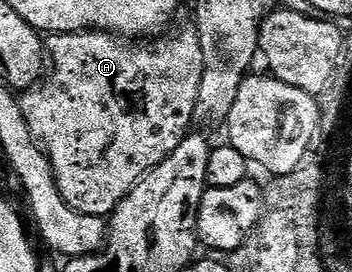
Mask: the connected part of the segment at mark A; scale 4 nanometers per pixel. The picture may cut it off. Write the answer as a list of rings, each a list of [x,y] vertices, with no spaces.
[[[194,28],[189,30],[178,30],[175,34],[167,33],[165,36],[155,37],[153,40],[131,40],[128,38],[120,38],[117,34],[107,34],[105,30],[81,30],[80,32],[72,32],[71,34],[52,34],[45,39],[44,49],[48,55],[48,73],[43,77],[42,81],[37,86],[30,87],[29,90],[25,91],[21,95],[20,101],[22,103],[22,111],[24,112],[24,120],[28,124],[28,128],[32,132],[32,136],[37,138],[42,149],[46,151],[46,154],[50,158],[50,163],[54,169],[54,179],[58,185],[58,191],[64,196],[64,200],[74,209],[76,212],[81,214],[91,214],[97,218],[106,218],[107,216],[114,213],[114,209],[122,203],[128,196],[128,192],[132,192],[132,188],[136,185],[145,174],[150,173],[151,170],[155,170],[157,166],[161,164],[163,160],[169,156],[172,152],[176,152],[176,148],[184,139],[187,134],[191,133],[192,123],[194,119],[194,109],[196,108],[197,97],[200,94],[201,77],[204,76],[204,52],[201,51],[201,38],[198,35],[198,31]]]

